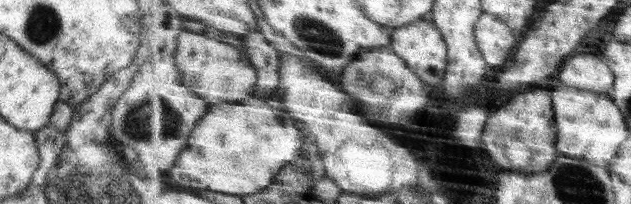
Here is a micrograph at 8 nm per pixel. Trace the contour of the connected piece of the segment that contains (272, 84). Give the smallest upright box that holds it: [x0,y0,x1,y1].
[240,31,282,102]

